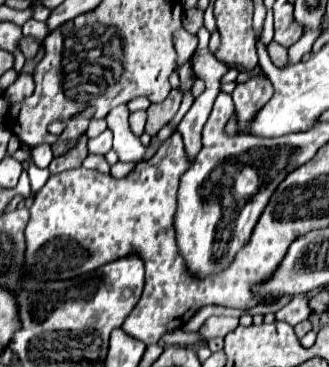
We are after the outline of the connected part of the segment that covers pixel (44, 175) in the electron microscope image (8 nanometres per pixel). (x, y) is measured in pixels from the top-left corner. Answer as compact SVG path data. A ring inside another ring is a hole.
M29 161L27 173L29 173L29 179L31 179L31 189L33 189L33 193L37 193L37 191L45 185L45 181L47 181L50 176L48 168L39 169L39 167L35 167L31 161Z

